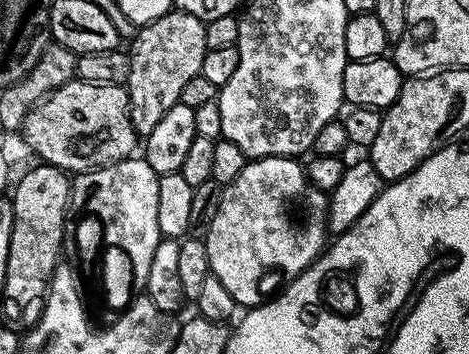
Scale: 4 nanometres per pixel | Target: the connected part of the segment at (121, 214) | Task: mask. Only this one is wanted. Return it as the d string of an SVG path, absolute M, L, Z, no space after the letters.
M130 156L112 162L109 166L101 166L98 170L87 170L78 173L71 182L69 195L69 210L84 212L95 220L147 220L147 222L159 222L159 175L151 168L151 164L145 162L144 157Z

